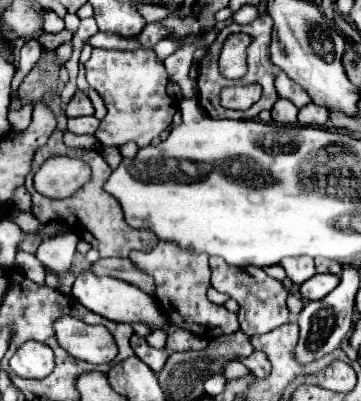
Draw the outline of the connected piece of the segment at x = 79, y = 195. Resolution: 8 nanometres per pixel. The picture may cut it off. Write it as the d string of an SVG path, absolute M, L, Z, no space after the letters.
M54 132L54 136L50 138L50 142L46 146L42 146L34 160L32 160L32 166L42 166L42 162L46 162L46 158L54 156L54 154L66 154L66 156L72 156L72 158L84 158L84 162L88 162L90 170L92 170L92 176L90 176L90 182L86 182L86 186L82 186L82 190L78 190L76 194L72 194L70 198L66 200L52 200L52 198L44 198L44 214L40 214L40 222L42 224L48 224L52 220L62 220L68 224L68 228L72 232L76 232L82 240L90 242L98 252L100 252L100 258L108 258L108 256L116 256L116 258L128 258L128 254L132 250L140 250L140 252L148 252L152 250L156 244L158 244L158 238L152 234L152 232L144 232L144 230L136 230L136 228L130 228L126 222L124 222L124 214L122 214L122 208L120 204L102 190L102 184L108 180L112 168L106 164L106 160L100 156L100 152L96 150L96 154L92 150L84 152L80 148L68 148L64 142L62 142L62 132Z

